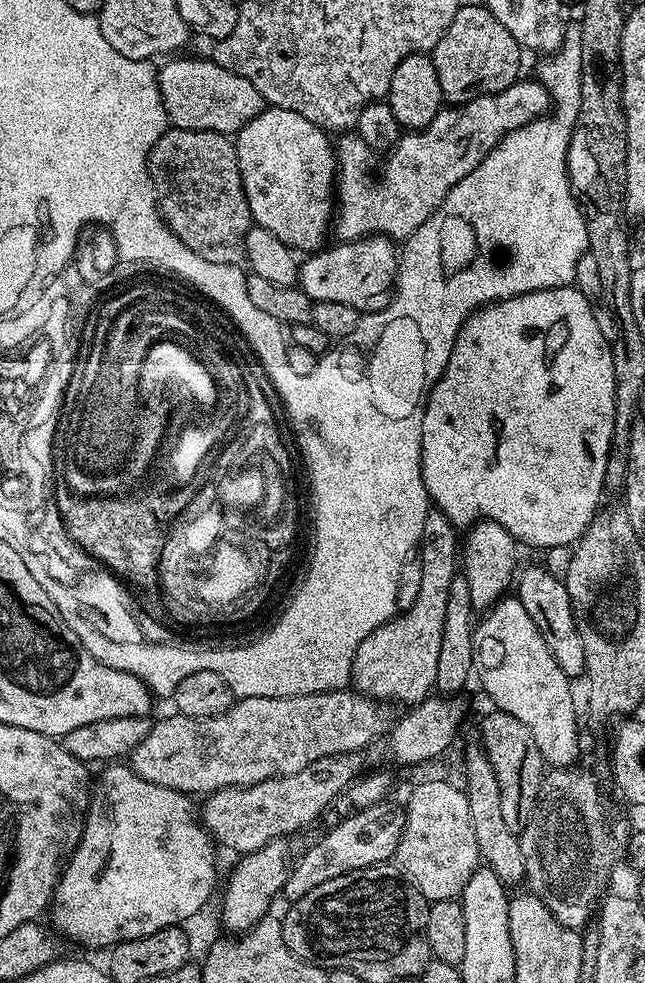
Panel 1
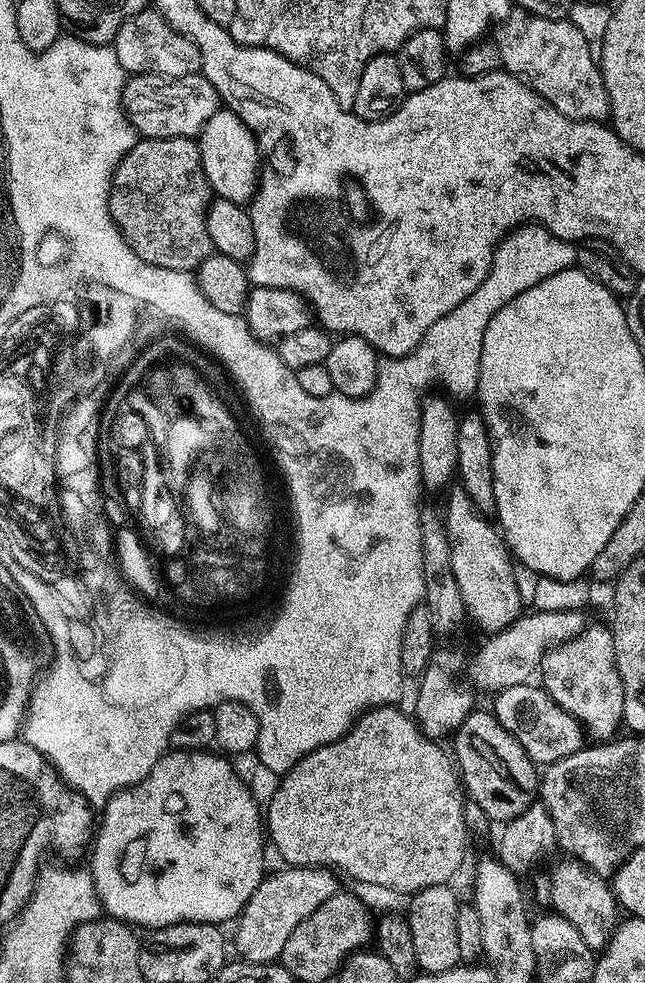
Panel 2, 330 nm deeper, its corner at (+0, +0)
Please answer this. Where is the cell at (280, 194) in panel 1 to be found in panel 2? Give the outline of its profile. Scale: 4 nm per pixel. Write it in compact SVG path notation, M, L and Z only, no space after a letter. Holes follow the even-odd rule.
M221 107L200 131L198 143L209 189L219 199L247 205L256 192L262 167L262 149L256 145L256 135L242 122L242 118L238 118L238 114Z

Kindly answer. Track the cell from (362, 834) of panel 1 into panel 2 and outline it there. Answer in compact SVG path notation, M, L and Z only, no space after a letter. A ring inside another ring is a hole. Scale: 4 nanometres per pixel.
M281 867L281 872L265 875L263 882L254 890L250 902L240 912L235 921L236 952L245 964L271 964L279 961L282 950L286 946L286 938L294 934L294 930L322 902L335 896L338 891L337 877L329 869Z

